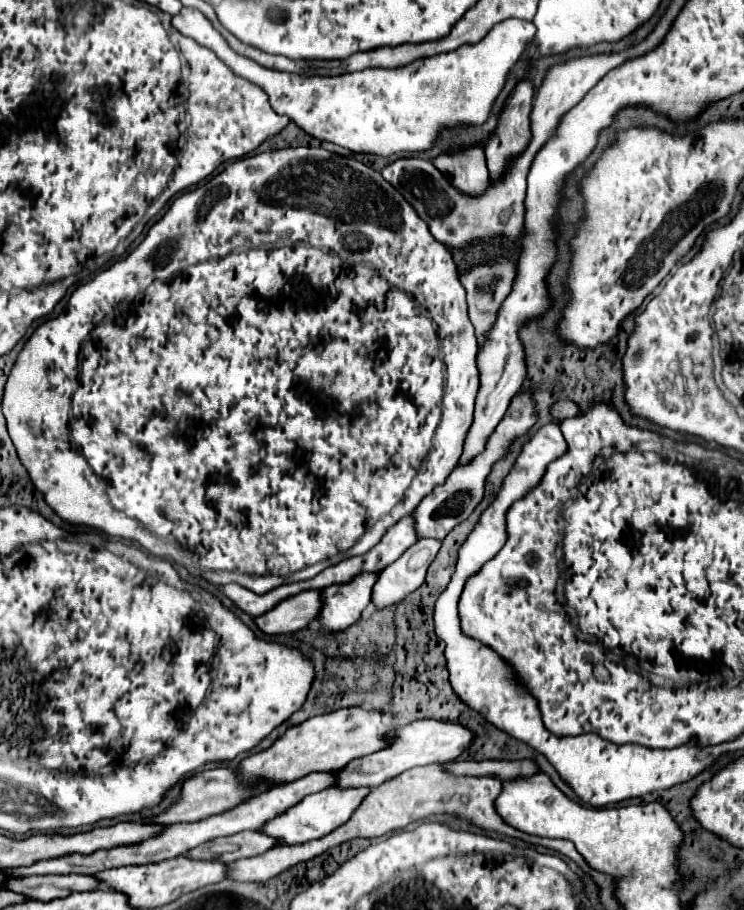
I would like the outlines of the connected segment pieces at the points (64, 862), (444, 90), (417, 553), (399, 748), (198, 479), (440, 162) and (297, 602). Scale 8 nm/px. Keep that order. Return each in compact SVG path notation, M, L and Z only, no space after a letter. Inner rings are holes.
M308 773L302 779L296 779L286 785L274 787L274 791L266 791L266 795L258 795L258 799L250 799L250 803L242 803L242 807L234 807L234 811L226 811L226 815L214 815L210 819L202 819L198 823L176 823L170 825L168 831L158 839L148 839L146 843L140 843L138 847L112 847L110 851L94 851L94 855L66 855L62 859L48 859L42 863L34 863L34 867L20 867L10 869L4 873L10 873L14 877L28 877L28 875L64 875L64 873L80 873L80 875L94 875L112 867L124 867L124 865L148 865L148 863L160 863L164 859L178 857L210 839L216 837L228 837L236 835L246 829L260 829L270 819L286 813L290 807L298 805L306 795L324 791L326 787L332 787L336 783L334 773Z
M184 7L178 15L172 17L172 25L182 35L192 37L200 45L212 49L236 75L242 75L250 83L264 89L264 93L270 97L272 109L278 115L290 117L304 133L320 141L336 143L354 153L372 153L380 157L390 157L394 153L428 151L440 139L442 129L452 129L452 127L462 127L462 125L482 125L484 121L488 121L494 101L504 89L512 67L520 59L526 57L528 45L534 43L536 39L534 23L520 21L520 19L506 19L494 25L488 31L488 35L474 45L462 45L448 53L438 53L426 59L416 59L414 63L408 63L404 67L396 67L396 69L370 67L364 71L342 73L342 75L296 75L296 73L274 71L274 69L262 67L254 63L252 59L236 53L198 9Z
M418 539L406 555L402 555L398 561L394 561L390 567L386 567L374 585L372 603L374 607L386 607L392 603L402 601L408 593L418 589L424 583L426 571L430 563L434 561L436 553L440 551L442 541L440 539Z
M420 719L414 723L408 723L398 729L398 735L394 735L394 743L382 751L364 755L362 759L354 759L348 763L346 769L338 771L338 785L340 787L378 787L384 781L412 769L418 765L430 765L430 763L450 763L456 757L460 757L466 749L470 749L474 741L474 733L460 725L460 723L448 723L438 719Z
M290 147L290 149L266 151L266 153L258 153L258 155L252 155L252 157L236 159L220 175L212 177L202 187L180 195L170 205L166 215L150 227L144 241L128 257L118 259L112 267L108 267L106 271L96 275L90 283L80 285L72 293L66 311L62 315L42 323L32 333L32 337L26 341L24 349L20 351L20 355L18 355L10 375L8 375L2 411L4 411L4 417L8 421L8 433L14 441L14 445L16 445L16 451L18 451L18 457L22 459L22 465L28 469L38 491L44 493L46 503L64 521L76 523L76 525L96 527L96 529L104 531L106 535L122 537L122 539L134 539L140 545L144 545L144 529L146 529L154 535L162 535L160 537L162 541L172 543L174 547L178 545L180 559L176 559L176 561L186 565L192 573L246 571L246 575L252 575L252 577L248 577L246 581L242 577L236 577L236 581L240 585L252 589L252 591L264 593L264 591L270 591L270 589L280 587L284 583L304 581L304 579L300 579L300 573L308 567L320 565L318 569L322 569L322 563L324 563L324 567L330 567L330 565L346 559L348 551L358 543L358 539L368 529L372 529L372 525L378 519L380 519L380 539L382 539L384 531L390 525L394 525L404 515L412 513L418 507L418 503L428 495L428 491L434 485L438 485L446 479L446 475L456 467L456 463L462 455L466 433L468 433L468 429L474 421L474 401L476 401L476 393L478 393L478 387L480 387L476 364L477 351L478 342L475 336L475 328L472 327L472 323L466 315L466 291L462 291L462 285L458 281L458 267L456 267L450 251L446 247L442 247L442 243L438 243L430 235L426 223L416 215L414 207L410 207L410 203L406 203L406 199L390 183L386 183L378 171L374 171L372 167L364 165L358 159L340 157L340 155L334 155L330 151L314 149L314 147Z
M470 147L456 155L440 155L434 165L464 195L482 195L490 185L482 147Z
M302 591L280 601L274 609L256 619L256 625L268 635L294 633L308 627L322 611L322 591Z

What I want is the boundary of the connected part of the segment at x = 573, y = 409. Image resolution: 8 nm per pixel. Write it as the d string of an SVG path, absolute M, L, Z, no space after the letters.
M562 401L562 403L556 403L552 407L552 415L558 419L558 421L564 421L568 417L576 417L580 413L580 407L574 403L574 401Z

